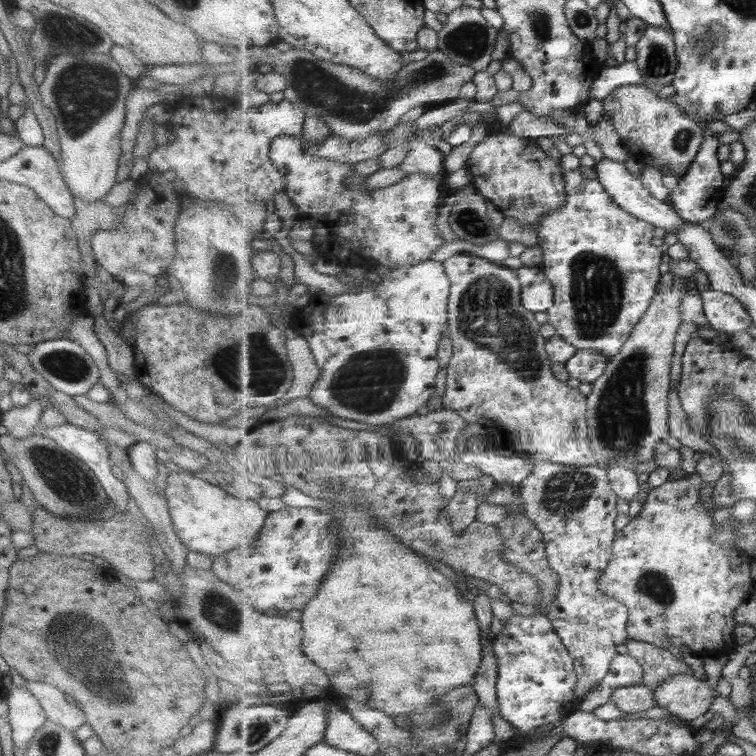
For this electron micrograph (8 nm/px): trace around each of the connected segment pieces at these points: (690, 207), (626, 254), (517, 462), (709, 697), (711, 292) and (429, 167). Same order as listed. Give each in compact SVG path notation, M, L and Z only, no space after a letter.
M702 122L699 124L704 128L705 141L701 144L701 150L697 159L693 162L687 175L679 180L678 186L670 194L669 202L679 213L679 217L693 224L703 224L707 219L715 216L723 200L728 178L721 172L721 164L717 160L717 148L721 144L717 142L713 132L705 128Z
M580 166L564 174L565 206L547 212L538 227L539 247L543 253L541 266L555 291L554 305L547 312L548 323L575 348L595 349L612 359L629 340L657 294L662 276L659 266L665 250L651 244L657 226L623 210L605 190L594 168Z
M481 452L481 454L465 454L463 462L477 466L479 470L483 470L485 474L489 474L499 484L507 484L519 486L531 473L535 462L532 458L505 458L505 456L497 456L491 452Z
M692 672L669 676L659 688L655 688L657 706L687 723L698 724L708 717L714 698L709 684Z
M711 288L699 294L707 318L716 328L722 329L725 335L747 332L754 325L750 311L735 296Z
M424 138L406 142L405 146L408 146L409 153L399 167L405 175L433 174L445 182L444 160L446 156L439 148L428 144Z

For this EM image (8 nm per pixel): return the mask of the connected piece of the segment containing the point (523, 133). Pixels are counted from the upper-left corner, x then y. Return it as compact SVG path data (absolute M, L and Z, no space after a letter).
M522 111L511 122L510 129L514 136L529 140L552 137L568 132L570 125L555 124L549 117L540 118L531 112Z

